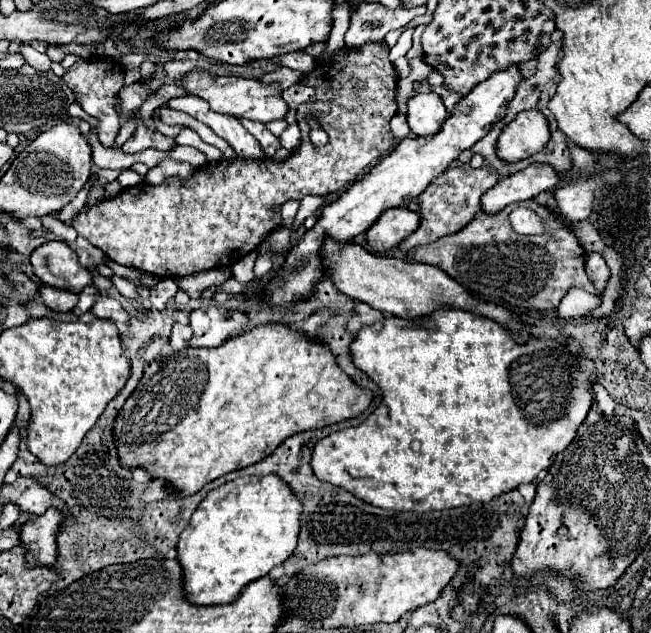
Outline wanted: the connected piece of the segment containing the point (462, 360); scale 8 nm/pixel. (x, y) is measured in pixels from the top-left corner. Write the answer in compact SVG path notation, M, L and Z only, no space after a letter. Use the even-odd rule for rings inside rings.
M443 307L443 309L439 309L437 315L429 315L425 321L403 321L399 317L389 317L389 319L377 321L373 325L365 325L365 329L359 329L355 339L351 341L349 353L351 353L351 359L357 365L357 369L365 371L371 377L371 381L377 383L377 387L381 389L385 407L377 407L367 417L367 421L357 427L333 432L321 441L317 441L317 445L313 449L313 457L311 457L311 469L317 479L329 481L329 483L353 493L357 499L361 499L369 505L393 509L397 513L399 511L425 513L425 511L441 511L441 509L453 509L453 507L461 507L461 505L473 505L473 503L497 499L497 497L517 489L521 483L535 483L537 475L543 469L549 469L553 465L557 453L561 453L573 441L577 427L585 421L585 417L591 409L591 403L595 399L593 389L591 389L591 381L597 379L593 361L585 359L577 347L579 345L575 345L575 341L565 339L565 337L559 337L559 339L535 337L531 343L517 345L511 339L511 335L507 333L507 329L503 329L495 321L481 317L481 315L461 311L461 309L453 309L453 307ZM343 471L351 475L351 481L349 481L349 485L345 483L345 487L343 487Z

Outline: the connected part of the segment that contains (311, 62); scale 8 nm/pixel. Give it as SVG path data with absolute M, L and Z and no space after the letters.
M295 51L295 53L289 53L289 55L283 55L281 61L277 63L278 67L289 67L289 69L297 69L297 71L313 71L315 67L315 59L307 53L301 53L301 51Z

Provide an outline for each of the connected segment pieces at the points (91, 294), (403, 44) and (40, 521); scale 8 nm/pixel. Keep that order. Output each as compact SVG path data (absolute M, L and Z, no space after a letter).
M89 285L89 287L85 287L81 293L79 293L79 301L77 301L77 305L75 305L75 309L71 311L73 315L83 315L85 311L89 311L91 307L93 307L93 303L95 303L95 295L97 295L97 289L93 287L93 285Z
M407 27L403 33L401 33L401 37L399 37L399 41L391 47L391 53L389 53L389 59L391 61L395 61L395 59L399 59L399 57L403 57L405 53L407 53L413 43L413 29L411 27Z
M49 509L43 515L31 515L21 523L21 545L25 545L25 559L29 561L29 565L53 565L53 561L57 561L57 531L59 525L63 521L61 511L57 509Z

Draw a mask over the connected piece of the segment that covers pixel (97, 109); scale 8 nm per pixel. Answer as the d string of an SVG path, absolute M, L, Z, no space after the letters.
M77 59L71 69L63 75L63 81L75 91L77 103L83 111L99 121L97 139L103 147L115 149L115 138L119 133L119 109L117 109L117 93L123 87L123 67L113 59Z

